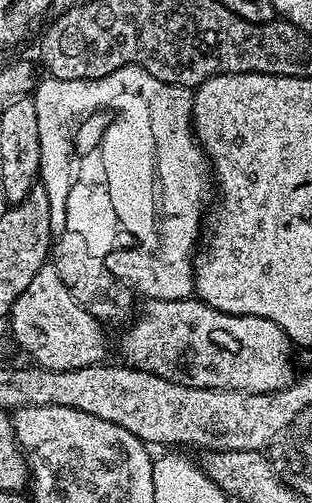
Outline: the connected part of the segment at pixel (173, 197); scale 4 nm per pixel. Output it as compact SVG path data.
M126 65L101 79L57 79L50 75L44 78L36 84L33 100L37 107L37 132L41 135L39 176L49 197L52 234L60 234L66 226L66 199L77 177L71 170L77 157L75 139L67 141L67 131L80 119L94 114L99 101L115 103L124 95L145 99L145 107L149 107L149 127L153 127L155 175L161 208L159 239L153 255L137 247L116 247L104 256L103 265L109 275L136 294L144 293L144 298L158 301L190 298L194 292L194 258L199 245L201 219L205 203L213 193L211 163L195 137L195 123L191 120L192 90L185 85L165 83L136 65Z

